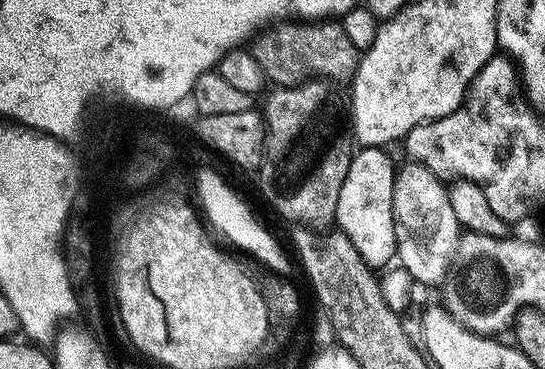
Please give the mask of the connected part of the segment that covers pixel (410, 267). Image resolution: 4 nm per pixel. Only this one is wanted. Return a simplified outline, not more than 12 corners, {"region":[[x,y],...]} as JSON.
{"region":[[401,167],[391,204],[396,258],[438,284],[462,229],[447,185]]}

